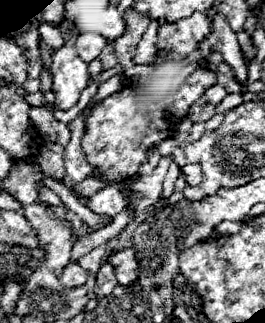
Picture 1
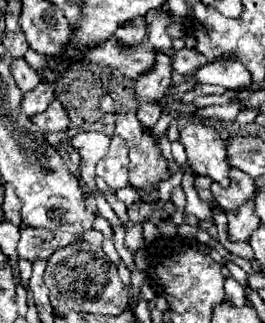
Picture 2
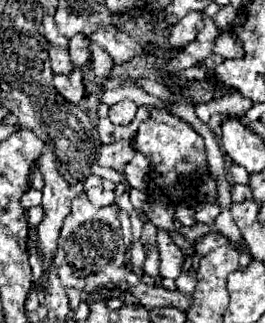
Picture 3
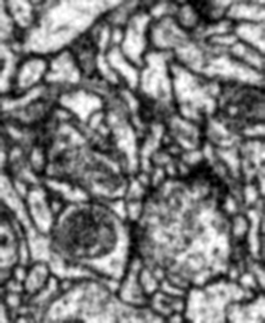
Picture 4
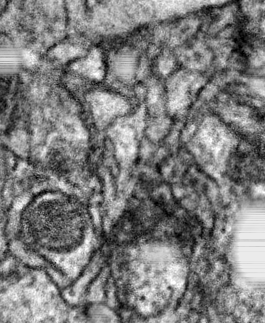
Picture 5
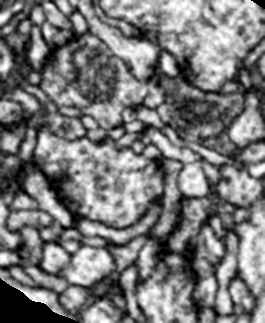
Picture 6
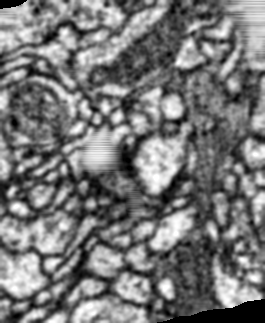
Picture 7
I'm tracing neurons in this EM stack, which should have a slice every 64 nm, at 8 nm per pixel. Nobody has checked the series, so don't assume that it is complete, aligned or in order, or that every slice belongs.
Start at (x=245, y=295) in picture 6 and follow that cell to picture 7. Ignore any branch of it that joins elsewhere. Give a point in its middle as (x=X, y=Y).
(x=254, y=153)

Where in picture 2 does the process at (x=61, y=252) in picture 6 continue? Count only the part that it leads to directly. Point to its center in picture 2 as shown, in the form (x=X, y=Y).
(x=243, y=188)

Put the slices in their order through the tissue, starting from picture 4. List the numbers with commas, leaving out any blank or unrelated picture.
4, 5, 2, 7, 3, 1, 6

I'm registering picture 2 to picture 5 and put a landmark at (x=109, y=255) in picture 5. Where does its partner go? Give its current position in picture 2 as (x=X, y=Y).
(x=140, y=285)

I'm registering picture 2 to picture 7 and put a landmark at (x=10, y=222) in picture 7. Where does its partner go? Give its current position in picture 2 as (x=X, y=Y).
(x=184, y=322)

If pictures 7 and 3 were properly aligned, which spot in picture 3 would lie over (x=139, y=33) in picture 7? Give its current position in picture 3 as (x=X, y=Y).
(x=38, y=127)

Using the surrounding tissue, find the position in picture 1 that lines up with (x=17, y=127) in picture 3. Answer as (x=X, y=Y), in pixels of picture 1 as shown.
(x=183, y=282)

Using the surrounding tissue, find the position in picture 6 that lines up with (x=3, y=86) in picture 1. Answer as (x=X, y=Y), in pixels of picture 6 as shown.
(x=130, y=320)

